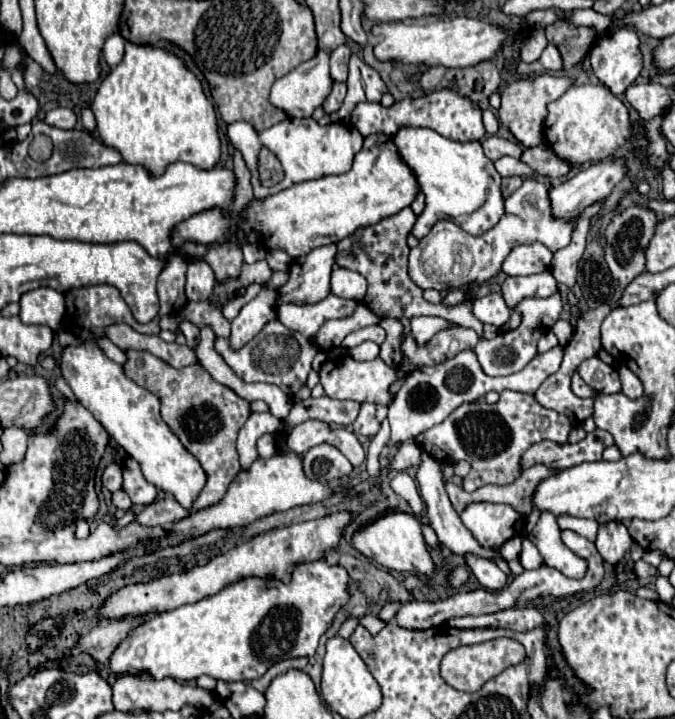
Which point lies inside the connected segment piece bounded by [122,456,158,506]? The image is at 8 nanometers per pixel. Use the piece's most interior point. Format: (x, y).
(142, 493)

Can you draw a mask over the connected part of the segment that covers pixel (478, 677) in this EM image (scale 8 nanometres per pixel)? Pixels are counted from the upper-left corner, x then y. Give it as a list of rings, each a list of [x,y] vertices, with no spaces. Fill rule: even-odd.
[[[496,638],[484,644],[476,646],[462,646],[456,650],[450,650],[442,660],[442,678],[456,690],[464,692],[476,692],[480,690],[488,680],[496,678],[500,672],[504,672],[508,666],[521,663],[526,658],[526,651],[522,644],[510,638]]]

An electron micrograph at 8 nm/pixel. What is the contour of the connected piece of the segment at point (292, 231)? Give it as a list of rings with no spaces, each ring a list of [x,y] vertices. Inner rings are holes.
[[[364,140],[364,148],[356,154],[350,172],[294,184],[266,200],[254,200],[246,212],[244,232],[256,228],[268,248],[280,248],[292,258],[300,258],[312,248],[336,243],[352,236],[358,228],[374,226],[398,214],[418,194],[418,180],[402,160],[396,144],[392,140]]]

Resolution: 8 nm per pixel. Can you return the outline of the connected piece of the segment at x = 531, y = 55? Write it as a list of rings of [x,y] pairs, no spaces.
[[[536,28],[536,30],[530,32],[530,38],[528,38],[528,42],[524,44],[520,58],[522,58],[524,62],[536,62],[536,60],[540,58],[540,54],[542,54],[544,48],[546,48],[544,30],[542,30],[542,28]]]

